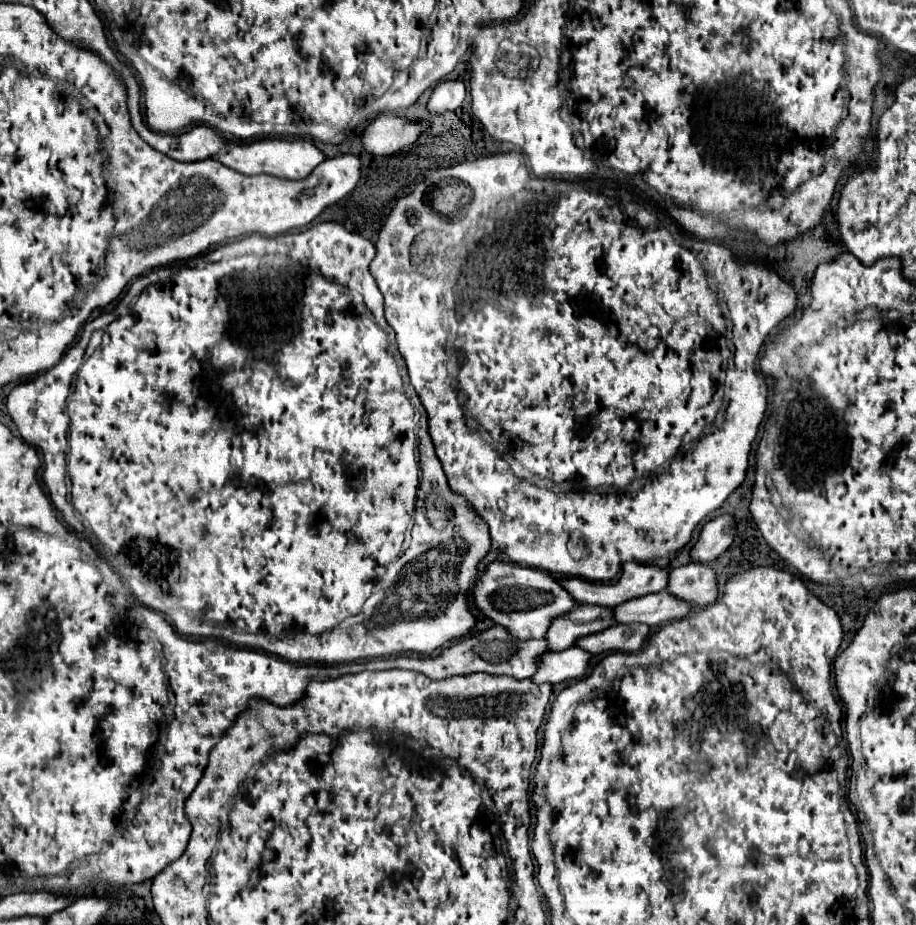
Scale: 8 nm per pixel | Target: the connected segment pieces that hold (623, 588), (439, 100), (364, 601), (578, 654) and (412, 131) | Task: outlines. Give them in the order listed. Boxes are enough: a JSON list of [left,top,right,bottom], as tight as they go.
[[558,562,670,608],[428,78,466,114],[6,222,492,664],[534,646,592,684],[362,114,428,156]]

